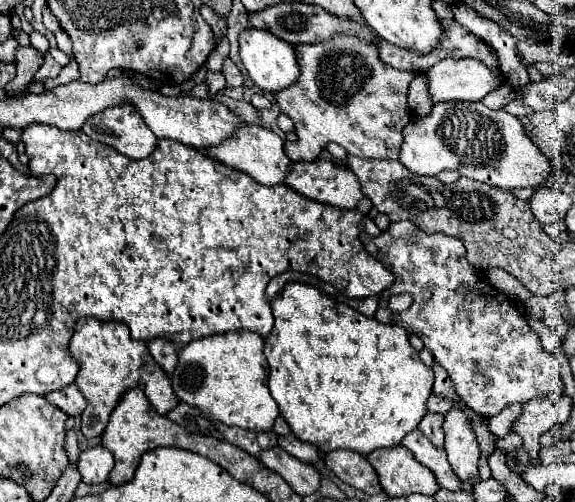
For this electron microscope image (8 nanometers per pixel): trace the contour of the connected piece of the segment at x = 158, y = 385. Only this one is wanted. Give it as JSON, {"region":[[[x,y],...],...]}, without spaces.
{"region":[[[81,318],[75,324],[75,332],[71,338],[71,354],[79,360],[81,370],[77,374],[75,384],[83,392],[87,400],[87,408],[81,414],[81,432],[87,438],[101,436],[111,412],[123,398],[127,390],[139,388],[145,392],[149,402],[159,414],[167,414],[177,406],[177,396],[171,388],[169,376],[153,362],[149,356],[147,344],[141,340],[133,340],[129,328],[117,320],[97,320],[97,318]]]}

